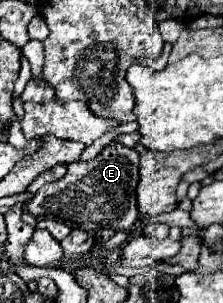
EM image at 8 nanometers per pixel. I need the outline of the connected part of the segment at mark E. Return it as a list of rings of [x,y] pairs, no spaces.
[[[114,141],[114,145],[98,153],[96,159],[68,163],[66,175],[42,187],[26,205],[26,211],[36,219],[58,217],[60,221],[72,223],[90,233],[96,233],[106,227],[114,231],[130,231],[140,217],[136,201],[138,181],[140,155],[134,149],[128,149]]]

